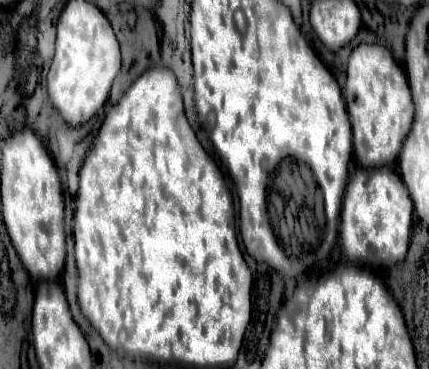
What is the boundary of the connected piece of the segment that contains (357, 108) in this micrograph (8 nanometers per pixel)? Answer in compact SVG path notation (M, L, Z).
M363 43L353 49L347 69L345 101L353 125L353 145L357 161L363 167L381 167L395 163L403 139L411 129L413 101L407 77L387 47Z

